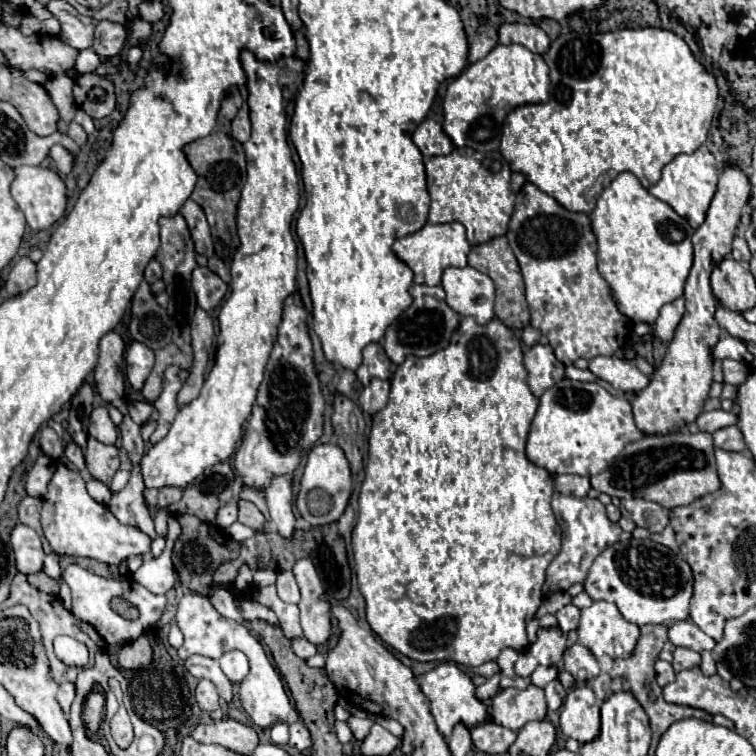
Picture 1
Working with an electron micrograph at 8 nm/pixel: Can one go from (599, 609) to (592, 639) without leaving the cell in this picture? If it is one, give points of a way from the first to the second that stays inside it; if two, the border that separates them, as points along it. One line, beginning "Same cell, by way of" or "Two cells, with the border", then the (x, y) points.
Same cell, by way of (597, 623)

